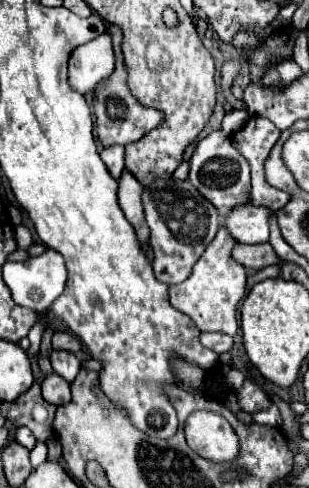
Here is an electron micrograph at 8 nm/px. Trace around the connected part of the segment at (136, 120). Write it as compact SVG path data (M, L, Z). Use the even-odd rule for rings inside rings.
M109 26L109 32L113 36L113 46L115 46L115 54L117 54L117 68L115 68L115 72L107 80L97 84L95 98L93 98L97 136L99 136L99 140L101 140L101 144L105 148L107 146L115 146L115 144L127 146L131 142L137 142L137 140L141 140L141 136L145 136L147 132L151 132L153 128L163 124L161 112L157 112L155 108L145 108L129 92L129 86L127 86L127 68L125 68L125 60L123 60L123 52L121 52L123 34L121 34L121 30L117 26Z

